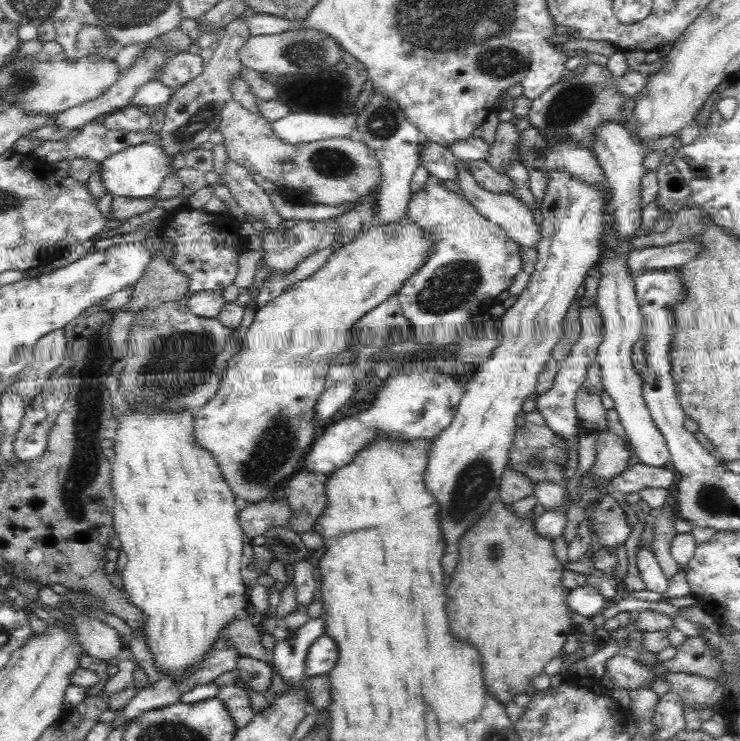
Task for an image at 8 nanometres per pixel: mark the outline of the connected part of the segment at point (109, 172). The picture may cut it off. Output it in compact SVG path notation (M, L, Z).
M143 142L136 146L128 146L118 154L112 154L104 160L102 166L104 186L114 196L146 198L155 195L166 176L175 175L178 171L172 166L173 160L164 153L160 144Z

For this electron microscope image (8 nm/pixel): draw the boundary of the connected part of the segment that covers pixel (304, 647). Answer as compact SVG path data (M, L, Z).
M319 613L301 624L290 636L276 643L272 662L284 682L302 683L308 678L305 662L308 650L326 635L326 615Z

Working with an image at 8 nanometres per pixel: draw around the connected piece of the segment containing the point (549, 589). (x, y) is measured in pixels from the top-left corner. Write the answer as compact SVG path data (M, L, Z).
M498 500L481 518L482 520L472 530L468 530L466 536L462 538L462 542L460 542L460 550L462 550L460 552L460 564L458 564L456 572L452 574L450 586L446 588L446 596L448 596L446 610L448 610L448 618L450 618L450 630L454 632L454 636L458 636L458 640L466 640L466 644L474 644L474 648L478 648L478 656L480 656L480 662L482 662L482 678L484 678L486 690L505 708L514 698L518 698L520 694L525 694L526 690L533 686L534 678L546 670L548 662L561 653L568 636L570 636L573 623L564 604L568 594L568 590L561 585L564 569L560 565L560 561L554 556L552 540L537 536L537 533L533 531L533 515L517 516L510 509L510 506L504 505Z

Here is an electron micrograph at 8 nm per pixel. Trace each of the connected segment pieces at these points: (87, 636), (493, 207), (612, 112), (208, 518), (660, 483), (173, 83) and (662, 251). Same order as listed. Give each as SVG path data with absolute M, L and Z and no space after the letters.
M76 617L78 617L79 644L83 644L84 652L88 656L108 661L120 654L121 638L116 629L93 618Z
M457 160L458 166L458 185L460 185L460 195L464 195L470 203L472 203L478 212L488 220L497 224L506 236L509 236L517 244L522 246L531 246L536 248L537 240L539 239L539 229L532 221L532 214L528 212L526 205L519 199L514 198L511 194L490 193L487 190L478 186L467 172L466 162Z
M610 62L606 65L588 63L580 69L575 69L568 79L560 79L551 84L541 95L531 100L531 105L527 114L527 122L533 125L541 137L545 140L545 148L550 148L558 144L558 140L573 140L573 144L580 144L581 148L589 149L589 152L597 158L594 151L594 130L604 121L613 121L615 124L626 126L632 118L632 112L628 108L628 100L632 100L630 95L622 93L618 89L618 78L614 77Z
M158 411L138 416L132 414L122 420L120 430L116 434L115 457L112 459L112 491L115 499L113 513L113 527L115 534L121 542L121 549L127 554L126 564L122 567L121 578L123 580L123 592L127 594L127 601L133 604L141 612L141 632L148 654L152 658L154 668L171 678L171 682L182 682L188 676L188 670L210 656L215 645L222 639L222 630L236 618L246 617L252 611L249 596L251 590L244 580L244 569L242 563L242 548L246 538L243 536L238 514L241 506L236 503L234 494L222 478L220 469L216 466L213 456L209 455L204 448L194 445L194 418L192 411L186 413L164 414Z
M637 462L622 474L610 479L606 487L610 486L612 494L621 494L627 497L628 495L640 495L648 488L668 489L675 484L676 480L677 474L674 472L674 468L656 468Z
M188 51L178 52L170 56L170 60L166 60L166 66L162 68L162 72L158 72L158 80L164 86L176 90L194 80L202 71L200 55Z
M682 241L666 246L636 249L627 254L626 272L635 279L640 272L650 269L670 269L670 266L686 264L702 252L702 243Z

